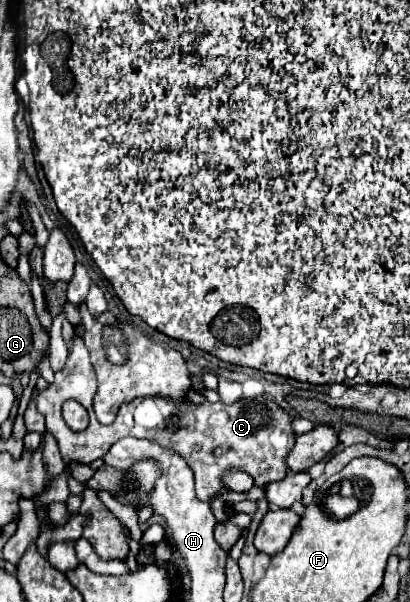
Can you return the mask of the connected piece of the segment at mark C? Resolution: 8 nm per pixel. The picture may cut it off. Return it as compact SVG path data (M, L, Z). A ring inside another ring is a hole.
M74 336L72 342L68 342L66 366L54 374L54 382L50 384L50 388L40 392L36 400L38 412L46 416L46 430L54 434L60 446L60 454L68 464L90 464L102 458L108 452L108 448L120 438L134 436L160 442L160 446L168 446L168 450L178 452L196 476L196 496L206 504L212 504L212 500L222 490L226 490L226 486L222 486L222 476L224 470L230 468L248 472L256 480L256 486L264 486L268 482L278 482L286 478L288 466L284 466L284 458L288 456L288 450L292 450L296 434L292 430L292 418L288 410L278 406L274 400L242 398L234 404L210 404L208 400L204 400L202 404L194 404L188 398L184 398L180 404L176 404L172 398L148 396L122 404L116 420L104 426L94 416L94 394L95 370L88 360L88 350L82 338ZM68 398L80 402L88 410L90 424L84 432L72 432L60 414L60 408Z

